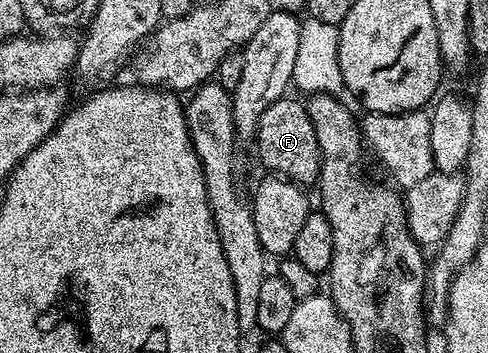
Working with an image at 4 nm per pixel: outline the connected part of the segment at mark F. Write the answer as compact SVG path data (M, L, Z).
M284 96L269 105L261 115L253 142L259 145L259 158L270 173L300 184L314 183L318 179L321 152L317 132L313 132L313 120L309 120L309 112L302 101Z

